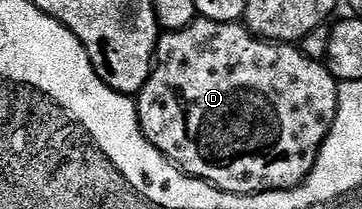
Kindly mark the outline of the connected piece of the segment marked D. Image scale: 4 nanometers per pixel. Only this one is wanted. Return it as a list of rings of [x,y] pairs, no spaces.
[[[198,16],[187,27],[165,31],[158,36],[157,51],[153,54],[153,69],[149,72],[147,83],[136,94],[137,122],[145,132],[145,138],[169,158],[182,173],[207,181],[210,185],[221,189],[224,193],[270,193],[280,189],[293,189],[302,185],[309,178],[315,167],[319,151],[329,134],[329,128],[337,114],[337,91],[339,82],[331,75],[328,64],[307,59],[300,48],[293,43],[274,43],[260,37],[254,37],[244,24],[234,22],[215,22],[209,18]]]

